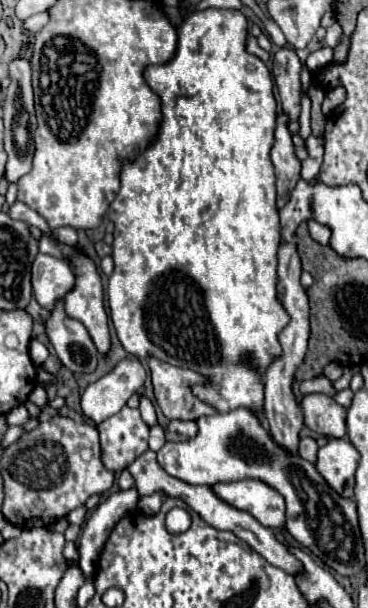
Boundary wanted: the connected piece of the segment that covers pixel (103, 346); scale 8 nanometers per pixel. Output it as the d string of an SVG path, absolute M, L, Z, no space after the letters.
M51 239L39 241L39 251L47 253L47 255L53 255L53 257L71 259L73 271L77 275L77 283L75 283L75 289L69 291L67 297L65 297L65 315L71 315L71 319L79 319L87 327L97 351L101 355L107 355L107 351L111 349L111 339L109 339L109 327L107 327L107 313L105 313L105 305L103 305L103 285L101 285L101 277L97 273L95 265L93 265L93 261L87 255L83 255L83 251L75 251L67 245L55 243Z

